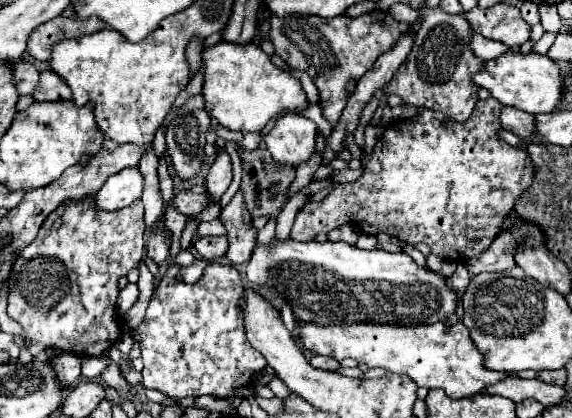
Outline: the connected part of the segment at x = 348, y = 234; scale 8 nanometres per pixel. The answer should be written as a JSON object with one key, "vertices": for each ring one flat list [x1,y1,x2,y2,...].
{"vertices":[[344,225,344,227,338,227,338,229,330,231,330,233,328,233,328,239,330,239,330,241,346,241,346,243,350,243,350,245,356,245,358,235,360,235,358,229]]}

